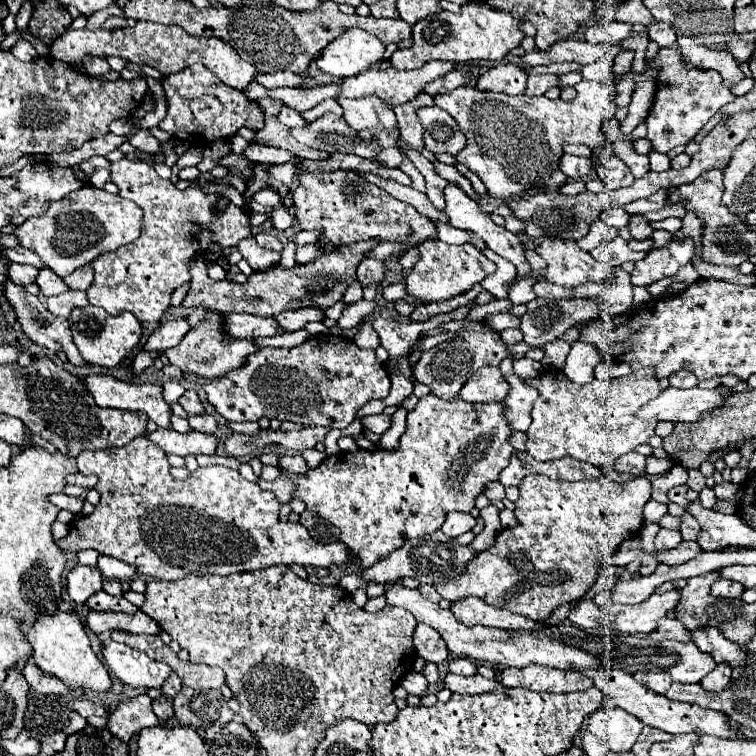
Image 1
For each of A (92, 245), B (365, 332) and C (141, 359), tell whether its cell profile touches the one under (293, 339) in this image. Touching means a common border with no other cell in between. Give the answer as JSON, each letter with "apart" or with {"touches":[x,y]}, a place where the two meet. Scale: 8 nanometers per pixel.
{"A":"apart","B":"apart","C":"apart"}

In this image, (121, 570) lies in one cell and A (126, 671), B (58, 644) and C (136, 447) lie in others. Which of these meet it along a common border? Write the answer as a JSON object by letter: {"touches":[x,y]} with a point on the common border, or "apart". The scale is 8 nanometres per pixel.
{"A":"apart","B":"apart","C":{"touches":[122,561]}}

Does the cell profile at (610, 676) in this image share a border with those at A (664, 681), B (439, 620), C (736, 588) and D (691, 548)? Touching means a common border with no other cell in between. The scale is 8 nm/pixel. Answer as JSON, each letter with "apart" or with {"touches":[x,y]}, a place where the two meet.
{"A":{"touches":[646,685]},"B":{"touches":[605,667]},"C":"apart","D":"apart"}

